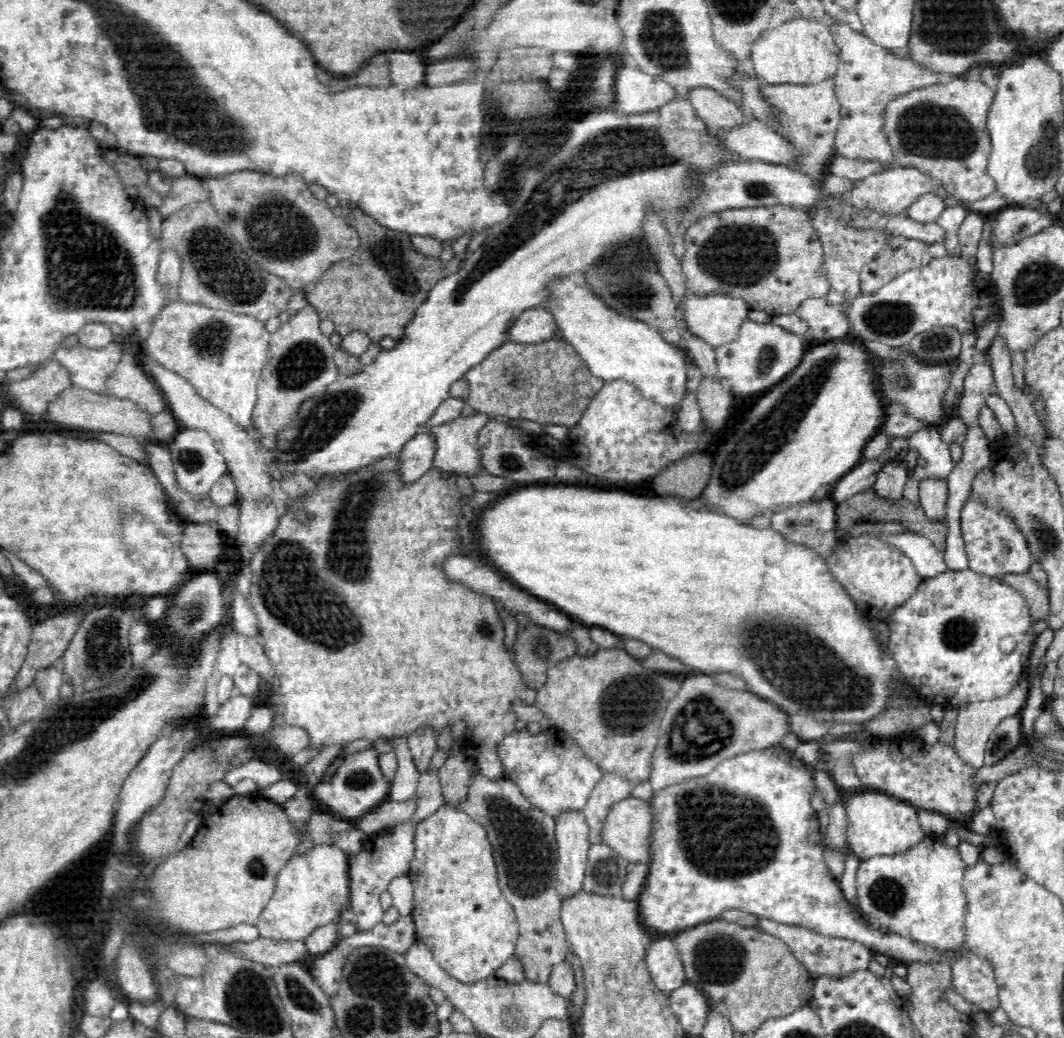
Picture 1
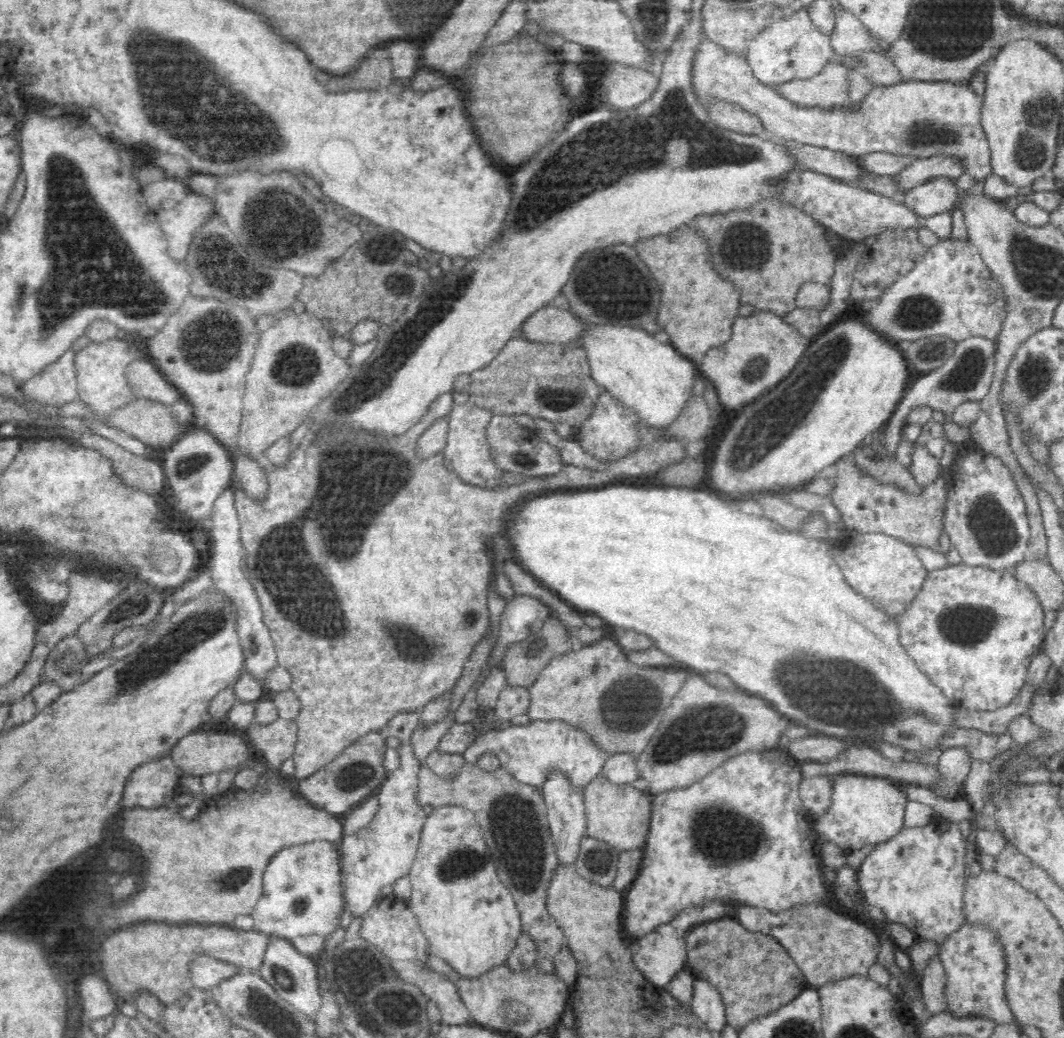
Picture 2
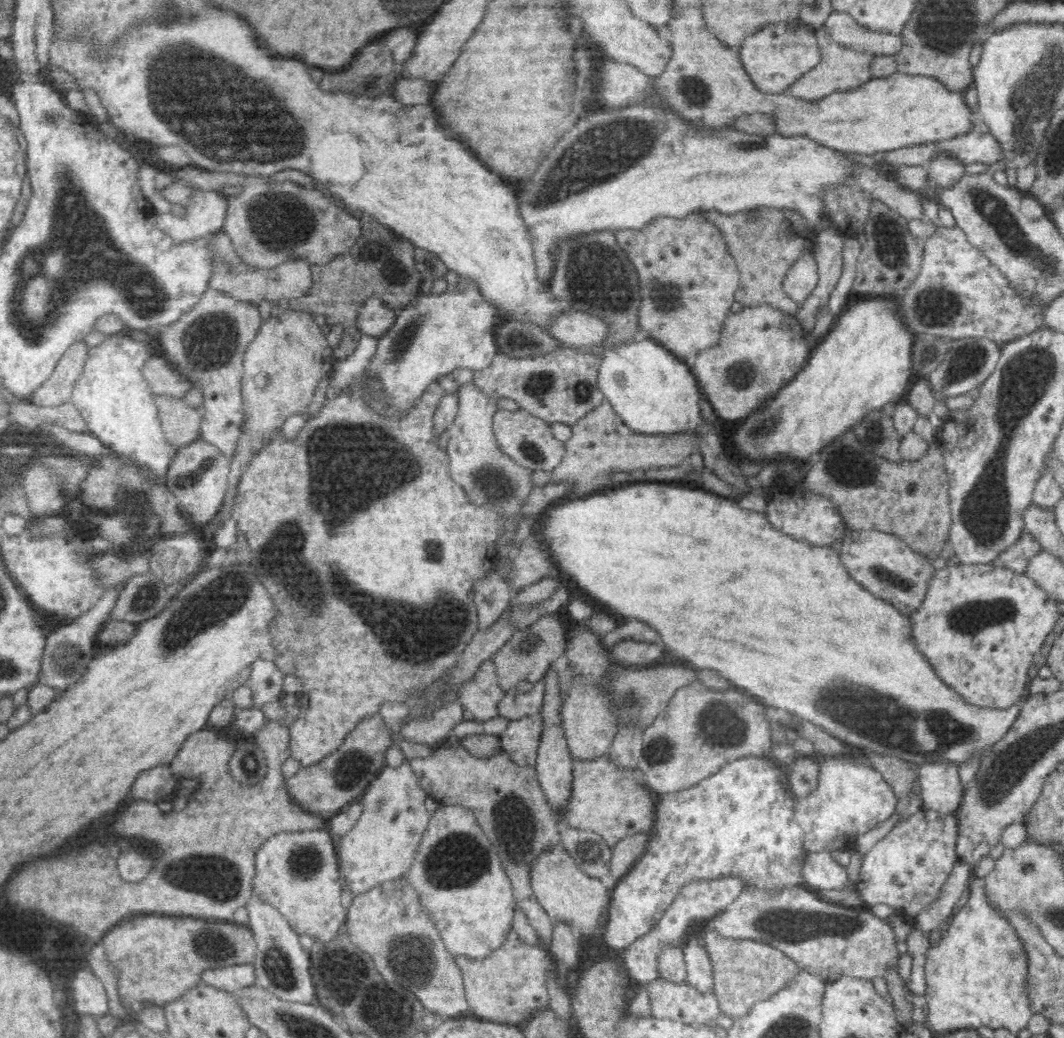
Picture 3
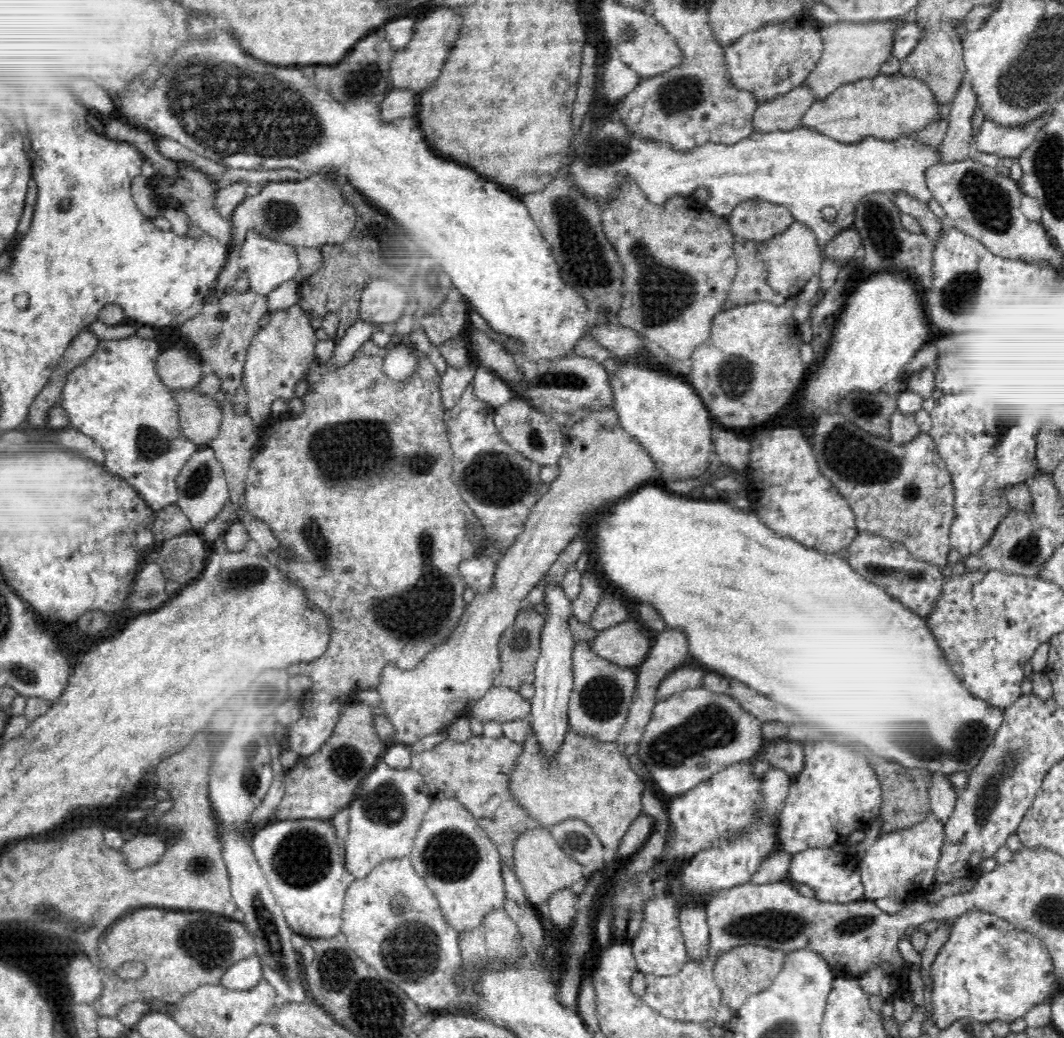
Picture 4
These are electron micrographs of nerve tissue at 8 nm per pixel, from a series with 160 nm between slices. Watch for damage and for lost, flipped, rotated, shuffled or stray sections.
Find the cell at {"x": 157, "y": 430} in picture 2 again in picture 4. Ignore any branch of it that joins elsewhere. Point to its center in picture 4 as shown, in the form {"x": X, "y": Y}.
{"x": 199, "y": 415}

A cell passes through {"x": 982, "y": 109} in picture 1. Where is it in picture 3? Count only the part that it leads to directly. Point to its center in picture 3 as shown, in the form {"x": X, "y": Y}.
{"x": 706, "y": 81}

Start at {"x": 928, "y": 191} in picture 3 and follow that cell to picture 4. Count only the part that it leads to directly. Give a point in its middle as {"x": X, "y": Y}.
{"x": 956, "y": 146}

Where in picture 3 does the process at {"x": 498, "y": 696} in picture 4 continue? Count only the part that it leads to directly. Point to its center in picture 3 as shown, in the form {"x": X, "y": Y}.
{"x": 517, "y": 705}

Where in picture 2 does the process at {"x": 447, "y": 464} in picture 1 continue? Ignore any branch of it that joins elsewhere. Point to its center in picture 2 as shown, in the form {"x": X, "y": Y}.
{"x": 466, "y": 447}

